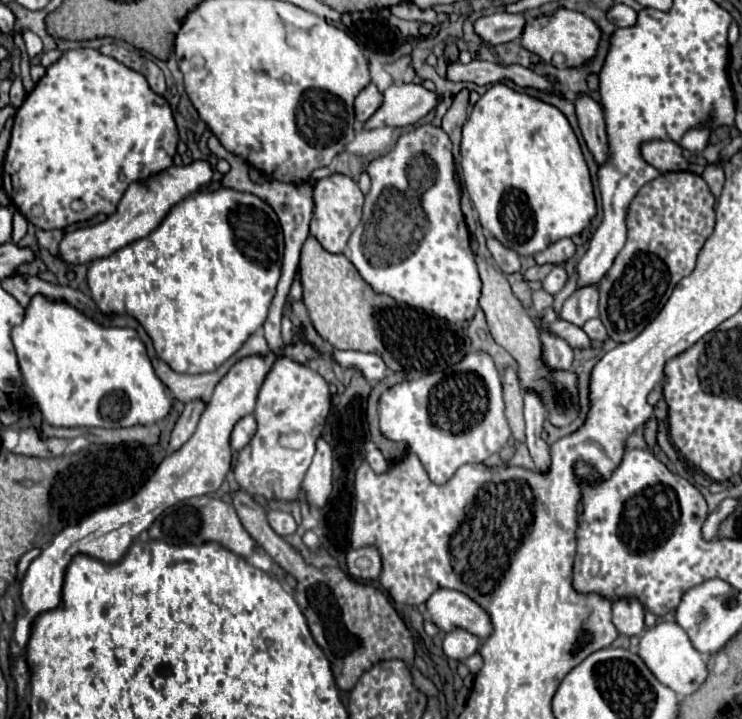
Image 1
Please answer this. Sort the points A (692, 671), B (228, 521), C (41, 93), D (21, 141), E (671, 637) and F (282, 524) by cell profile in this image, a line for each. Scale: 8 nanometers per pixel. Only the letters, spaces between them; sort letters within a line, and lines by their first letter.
A E
B
C D
F

